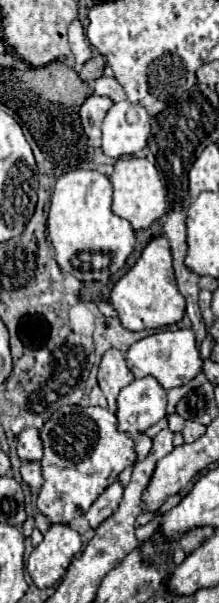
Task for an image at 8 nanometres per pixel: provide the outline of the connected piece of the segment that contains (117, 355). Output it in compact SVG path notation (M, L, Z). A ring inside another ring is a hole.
M108 349L100 361L98 385L104 391L104 395L108 399L108 409L112 413L116 413L116 397L118 397L120 389L130 385L132 381L134 381L134 375L126 367L124 353L120 353L118 349Z

